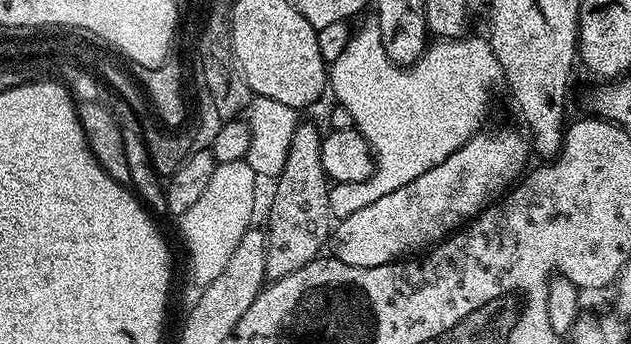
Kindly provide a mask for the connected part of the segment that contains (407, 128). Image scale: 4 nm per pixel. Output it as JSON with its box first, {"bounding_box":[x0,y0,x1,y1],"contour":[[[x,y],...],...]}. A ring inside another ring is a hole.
{"bounding_box":[328,21,503,217],"contour":[[[370,21],[351,34],[340,57],[336,57],[336,61],[329,64],[328,83],[332,91],[334,87],[333,98],[342,103],[348,113],[352,113],[355,128],[368,141],[370,150],[374,153],[374,172],[359,183],[336,183],[331,186],[331,216],[341,217],[356,213],[356,209],[372,205],[372,201],[400,189],[400,185],[416,181],[420,173],[428,173],[428,169],[440,165],[440,161],[456,153],[456,149],[463,147],[473,135],[478,134],[483,126],[482,118],[490,107],[490,94],[497,83],[499,86],[503,82],[503,77],[489,38],[470,38],[431,42],[417,61],[408,67],[399,67],[391,61],[388,53],[384,53],[377,22]]]}

